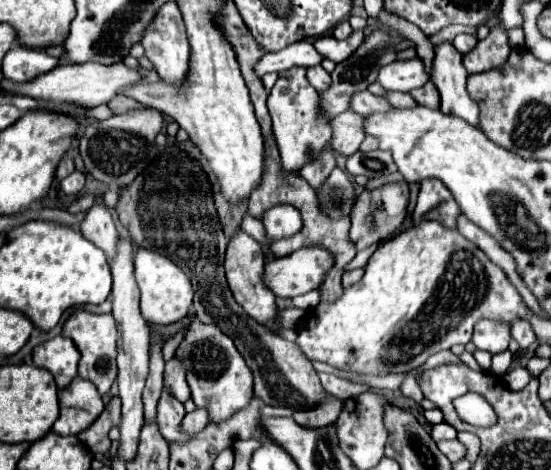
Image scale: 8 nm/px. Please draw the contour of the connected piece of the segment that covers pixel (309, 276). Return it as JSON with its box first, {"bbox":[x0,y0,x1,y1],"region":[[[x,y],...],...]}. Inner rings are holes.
{"bbox":[264,248,332,298],"region":[[[300,248],[284,258],[274,258],[264,266],[264,284],[280,298],[294,298],[316,290],[330,270],[332,258],[324,248]]]}

